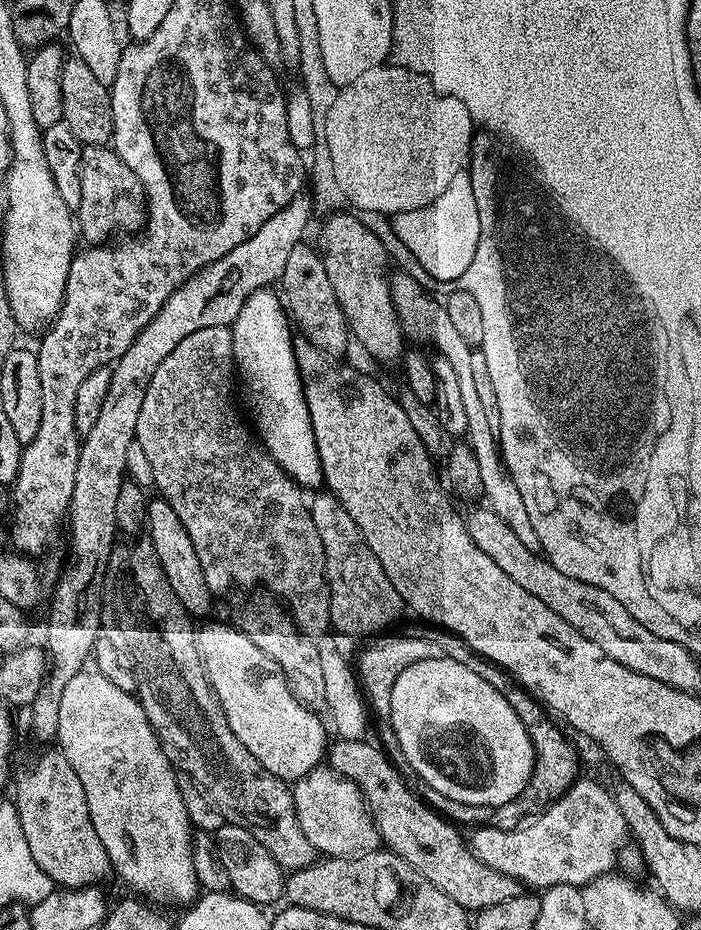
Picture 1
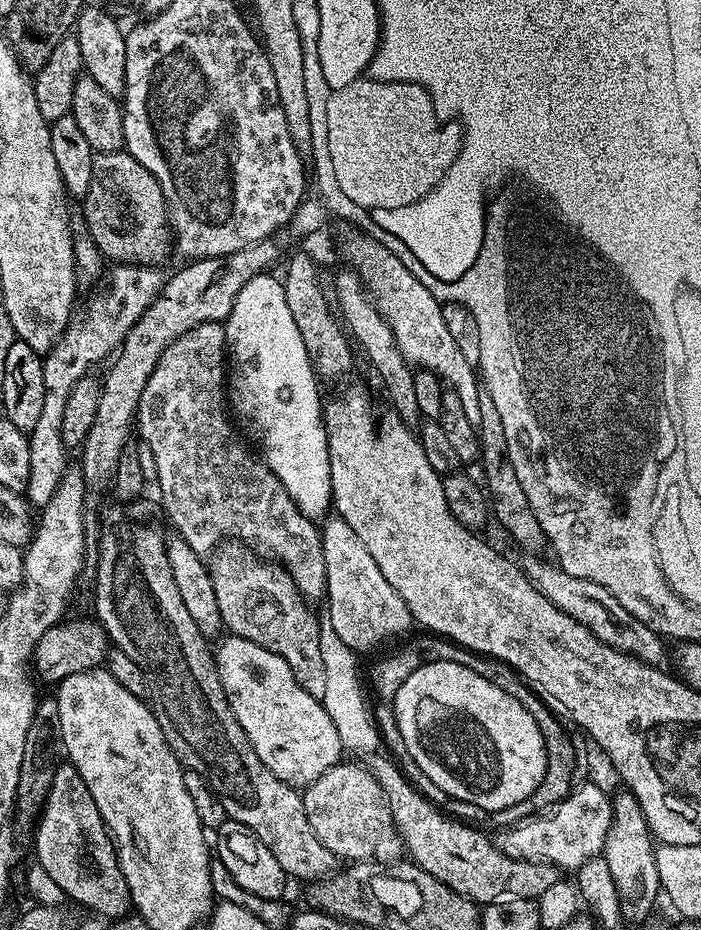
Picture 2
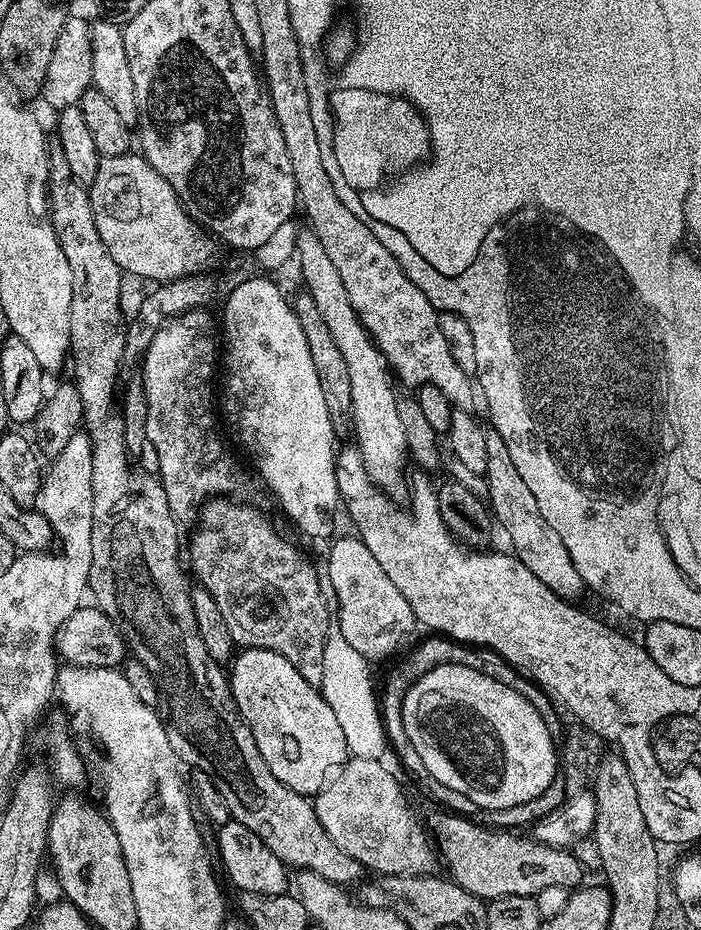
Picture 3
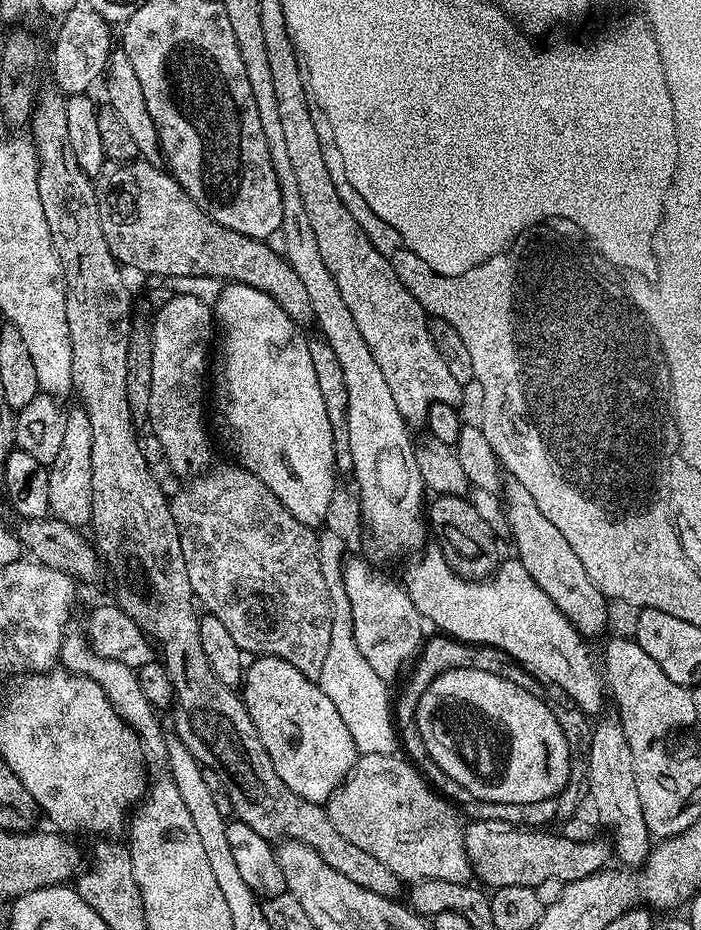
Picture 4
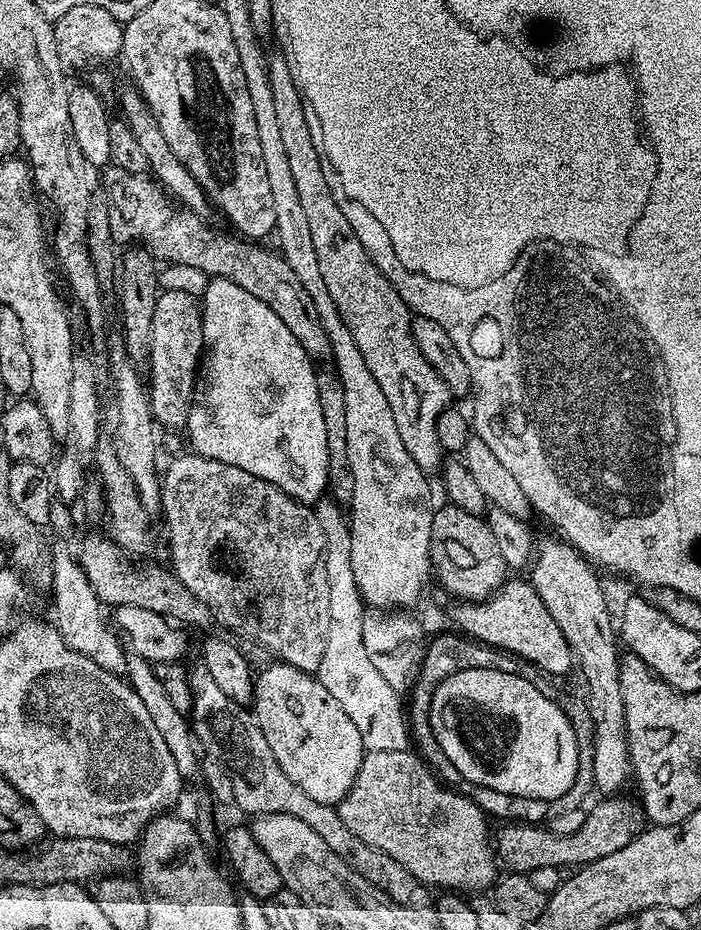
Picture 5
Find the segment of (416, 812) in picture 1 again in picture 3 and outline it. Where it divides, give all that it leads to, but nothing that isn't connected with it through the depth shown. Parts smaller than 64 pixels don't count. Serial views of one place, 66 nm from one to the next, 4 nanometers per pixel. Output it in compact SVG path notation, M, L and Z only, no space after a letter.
M437 811L426 820L426 824L434 837L439 855L440 852L444 855L444 864L448 867L447 875L458 886L470 890L470 894L479 896L485 902L503 896L536 897L542 890L546 890L546 886L562 886L572 890L581 883L582 867L580 857L575 851L543 844L531 835L516 836L520 834L489 827L483 822L475 824L476 820L467 815Z

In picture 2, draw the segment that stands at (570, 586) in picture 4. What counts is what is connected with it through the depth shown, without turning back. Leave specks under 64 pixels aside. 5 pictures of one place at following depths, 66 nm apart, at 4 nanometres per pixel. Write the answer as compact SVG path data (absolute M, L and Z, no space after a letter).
M483 386L478 390L478 407L480 417L476 423L480 438L478 453L479 467L484 467L484 476L488 479L486 492L490 497L490 508L497 520L528 554L536 554L545 547L546 541L542 526L538 526L538 518L530 510L530 502L526 498L526 490L522 490L522 482L518 482L518 474L514 470L514 462L510 462L510 450L506 446L506 430L502 430L502 418L494 407L494 398L490 398L490 390Z

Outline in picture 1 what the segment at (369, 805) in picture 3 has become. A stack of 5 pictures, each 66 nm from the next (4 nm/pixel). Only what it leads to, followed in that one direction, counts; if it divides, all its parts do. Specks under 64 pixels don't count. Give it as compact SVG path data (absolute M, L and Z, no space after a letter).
M321 766L295 781L291 789L298 826L317 853L331 858L359 856L362 852L377 851L376 826L368 815L361 793L357 791L352 781L336 775L327 766Z

